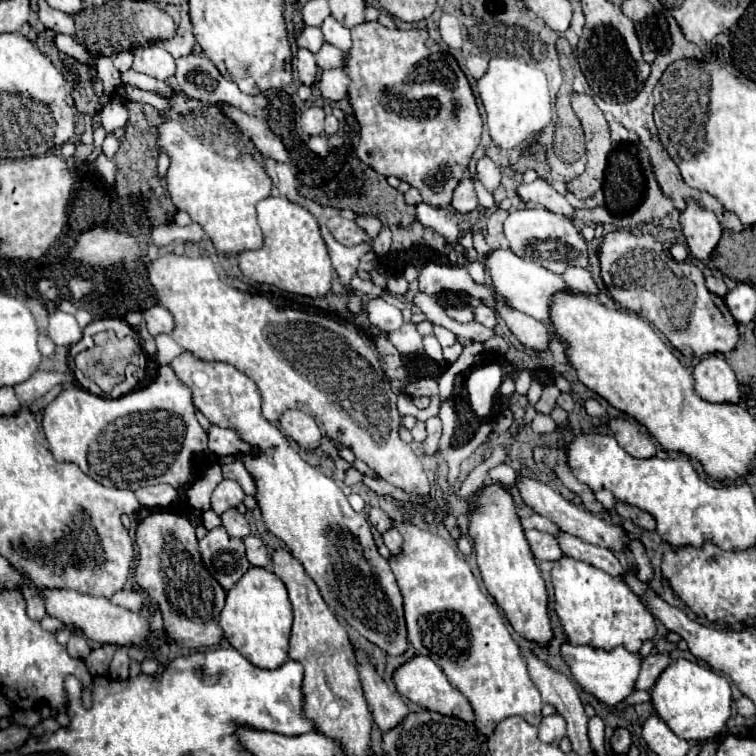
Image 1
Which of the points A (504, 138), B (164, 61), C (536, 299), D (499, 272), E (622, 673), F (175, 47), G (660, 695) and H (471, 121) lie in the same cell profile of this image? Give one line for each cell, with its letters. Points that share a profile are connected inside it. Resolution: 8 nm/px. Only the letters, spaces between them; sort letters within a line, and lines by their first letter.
A
B
C D
E
F
G
H

